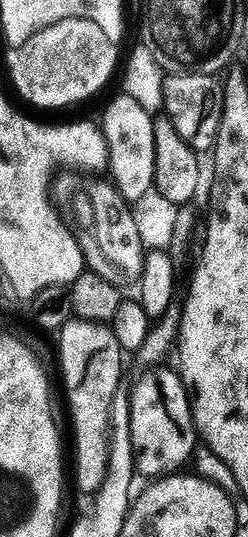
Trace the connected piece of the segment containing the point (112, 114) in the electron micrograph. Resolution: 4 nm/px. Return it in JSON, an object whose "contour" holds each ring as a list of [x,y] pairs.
{"contour":[[[119,94],[119,97],[108,106],[103,112],[101,127],[104,139],[107,142],[107,164],[111,168],[111,176],[114,187],[123,196],[128,204],[134,206],[139,199],[144,198],[155,186],[155,151],[153,150],[153,116],[147,112],[138,102],[133,102],[126,94]]]}

